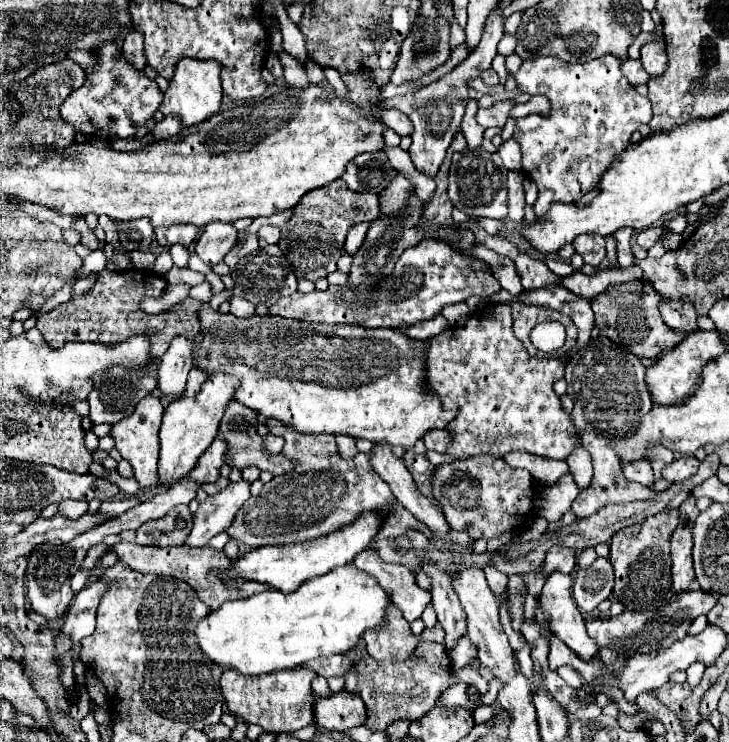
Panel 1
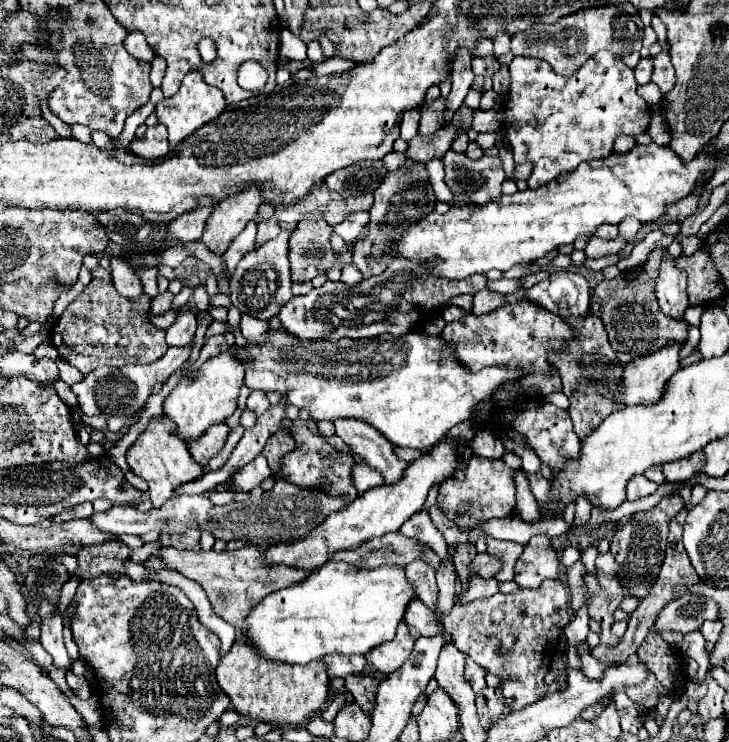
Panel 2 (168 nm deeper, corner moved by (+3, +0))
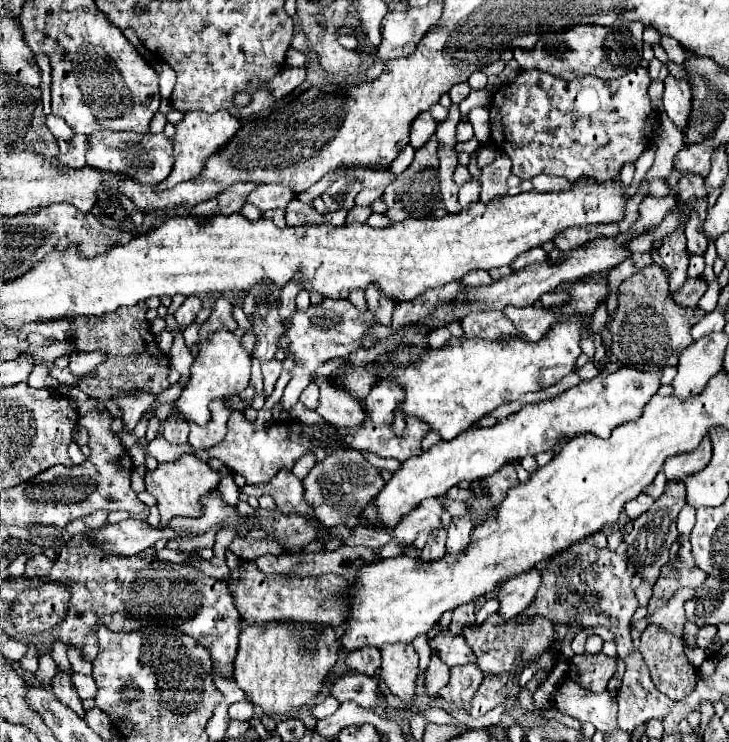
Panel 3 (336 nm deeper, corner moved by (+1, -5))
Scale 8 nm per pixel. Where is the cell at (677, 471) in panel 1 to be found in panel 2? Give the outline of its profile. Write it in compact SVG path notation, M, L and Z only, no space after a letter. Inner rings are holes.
M696 451L680 461L672 461L672 463L662 465L666 481L686 481L694 473L698 473L702 467L704 467L704 453L702 451Z

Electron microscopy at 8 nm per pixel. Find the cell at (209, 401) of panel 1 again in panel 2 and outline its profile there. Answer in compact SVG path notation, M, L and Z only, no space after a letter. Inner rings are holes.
M220 353L192 375L194 377L184 377L164 401L164 413L176 423L176 437L186 443L196 441L196 437L202 437L212 425L224 423L236 411L236 397L244 385L244 365L230 353Z

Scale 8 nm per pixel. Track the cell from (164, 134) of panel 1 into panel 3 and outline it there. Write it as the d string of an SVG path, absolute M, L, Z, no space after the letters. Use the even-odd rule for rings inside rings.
M102 130L98 134L88 136L88 152L86 164L98 170L110 170L120 174L132 174L142 184L158 184L168 178L174 166L174 150L172 140L164 134L136 134L136 132L110 132Z

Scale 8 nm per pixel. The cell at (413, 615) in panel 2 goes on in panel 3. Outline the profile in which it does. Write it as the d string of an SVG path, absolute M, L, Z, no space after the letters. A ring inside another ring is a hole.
M450 632L438 634L432 642L430 648L438 652L438 656L452 668L452 666L462 666L462 664L474 664L474 652L470 650L468 642L462 636L450 636Z

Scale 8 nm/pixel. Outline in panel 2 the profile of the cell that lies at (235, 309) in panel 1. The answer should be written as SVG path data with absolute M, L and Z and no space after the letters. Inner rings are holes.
M242 315L242 321L240 321L240 329L242 329L242 335L248 337L250 341L260 341L264 339L264 333L268 329L268 321L262 321L262 319L256 319L252 315Z

